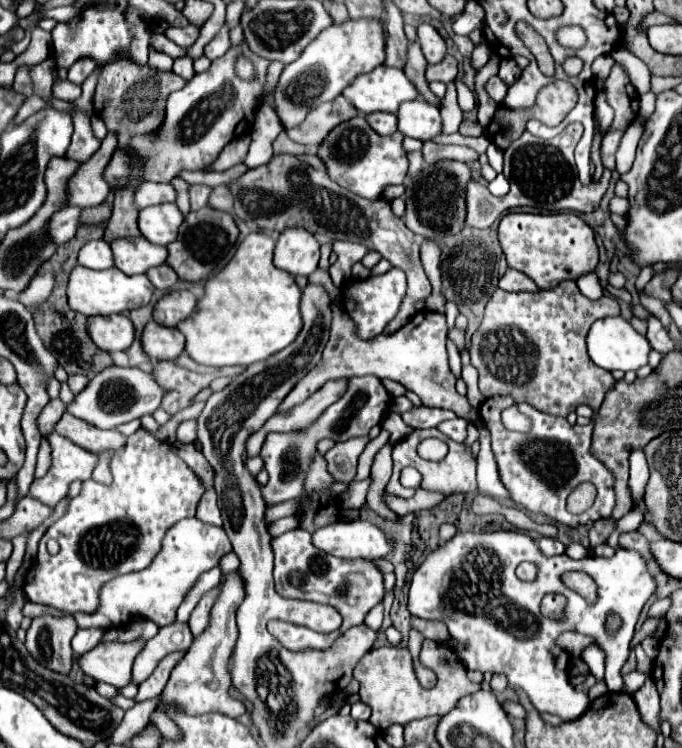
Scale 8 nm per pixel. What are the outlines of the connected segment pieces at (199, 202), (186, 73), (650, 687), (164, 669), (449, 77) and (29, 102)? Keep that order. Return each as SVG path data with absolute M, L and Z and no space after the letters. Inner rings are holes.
M191 184L189 186L189 200L191 200L191 210L201 210L209 206L209 196L213 188L205 184Z
M184 56L181 58L176 58L173 63L173 70L175 74L181 76L186 81L191 80L195 75L195 70L193 67L193 60L189 56Z
M649 680L645 682L635 694L633 700L641 712L641 718L647 726L651 726L655 732L661 732L661 724L659 724L659 694L655 684Z
M181 652L167 654L167 656L157 664L157 668L153 670L153 674L151 674L145 682L139 684L139 694L135 696L135 700L141 702L141 700L153 698L153 696L157 696L159 692L163 692L163 688L165 688L165 684L167 684L167 680L169 680L171 670L175 668L175 664L177 664L181 658L183 658Z
M445 56L441 62L437 64L427 64L427 70L425 70L425 78L429 82L433 80L441 80L441 82L453 82L457 78L457 72L459 72L459 64L455 60L455 56Z
M29 96L29 98L23 102L23 106L19 108L19 112L17 112L15 120L13 120L13 126L21 124L27 116L31 116L31 114L37 112L37 110L41 110L45 104L47 104L47 102L45 102L43 98L39 98L39 96Z

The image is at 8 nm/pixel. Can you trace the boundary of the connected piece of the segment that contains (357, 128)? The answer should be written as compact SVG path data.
M355 116L347 122L341 122L339 126L335 126L327 138L319 144L317 156L323 160L327 174L333 182L337 182L339 186L347 188L349 192L367 198L367 200L379 200L385 186L389 184L401 184L407 168L409 168L409 160L407 160L407 152L403 150L403 134L395 132L395 136L379 136L365 120L365 116Z

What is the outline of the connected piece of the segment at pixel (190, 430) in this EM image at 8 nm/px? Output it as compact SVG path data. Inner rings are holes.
M185 420L185 422L181 422L177 426L175 440L179 444L191 444L191 442L195 442L195 438L197 438L197 426L195 424L197 424L197 420Z

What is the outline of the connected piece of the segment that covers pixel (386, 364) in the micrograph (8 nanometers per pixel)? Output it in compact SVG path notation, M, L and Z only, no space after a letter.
M335 306L331 338L323 350L321 362L305 378L301 378L295 384L295 388L287 394L287 398L283 400L279 410L283 412L283 408L293 408L295 404L307 400L307 396L311 396L327 380L373 374L377 378L391 378L391 380L403 384L407 390L413 390L427 406L449 408L459 418L473 420L475 424L481 424L479 410L473 408L469 404L469 400L465 396L459 396L455 390L455 376L449 370L445 342L447 342L447 326L445 326L445 314L441 314L441 312L417 312L397 332L381 334L373 340L363 340L357 336L357 326L347 316L347 312L339 312L339 306Z

